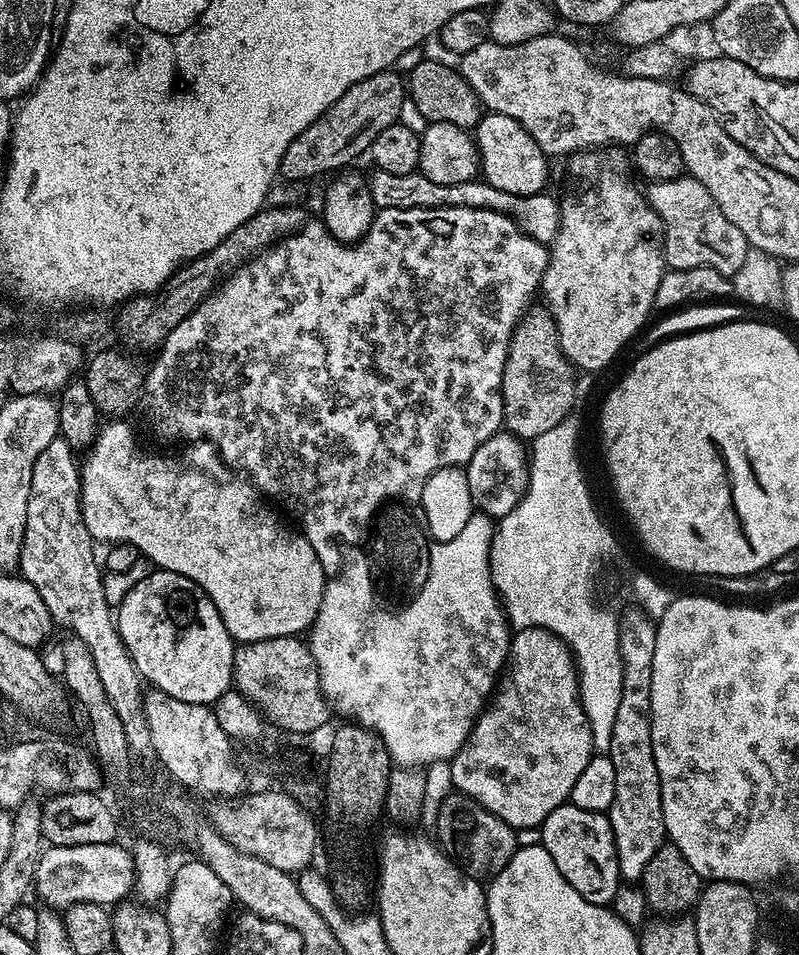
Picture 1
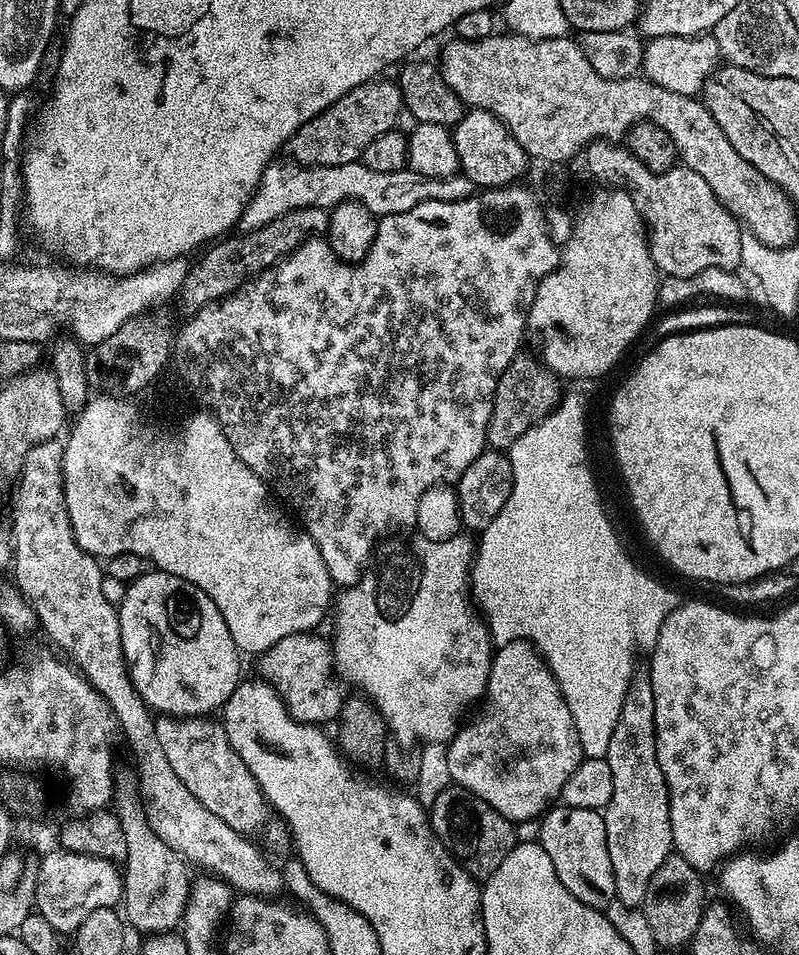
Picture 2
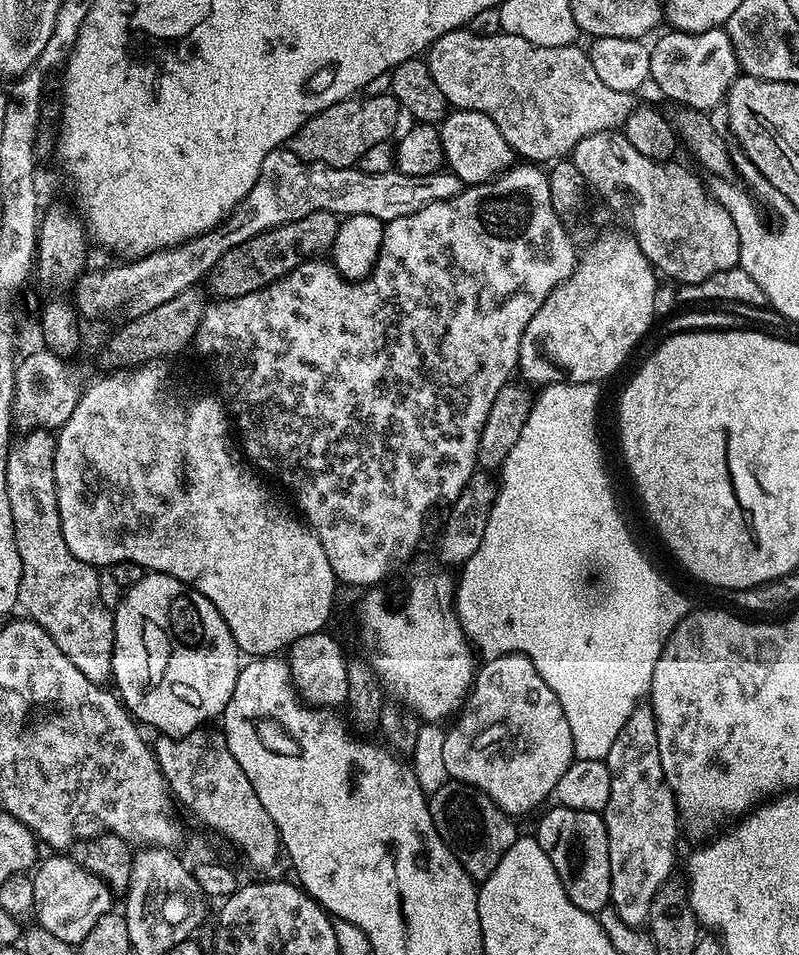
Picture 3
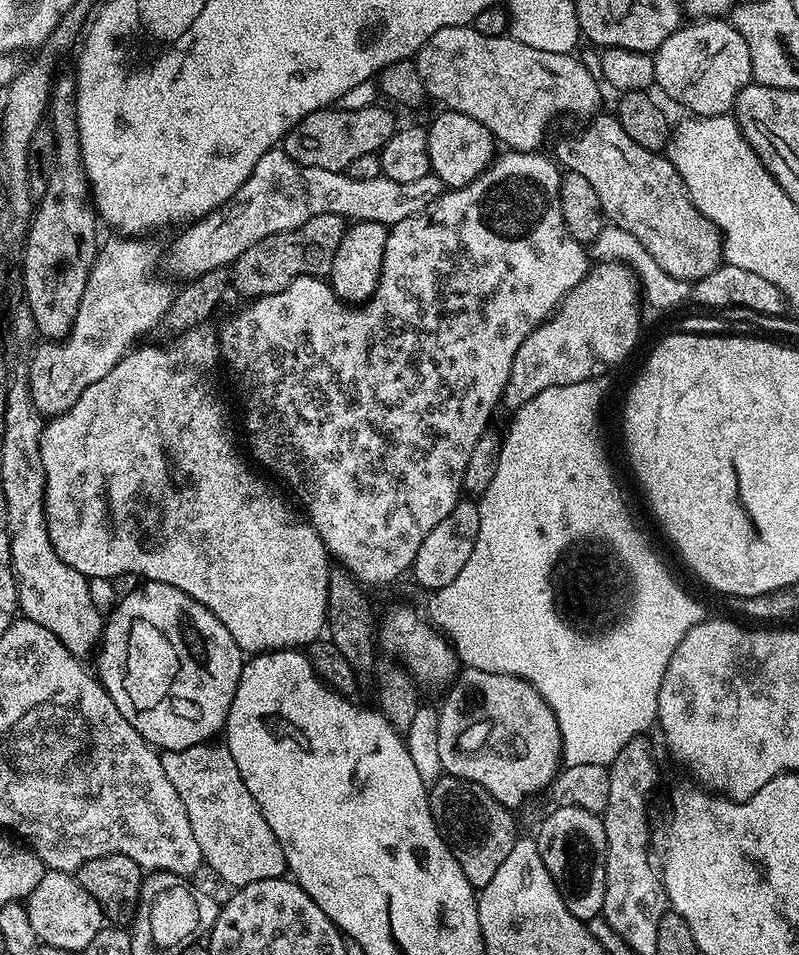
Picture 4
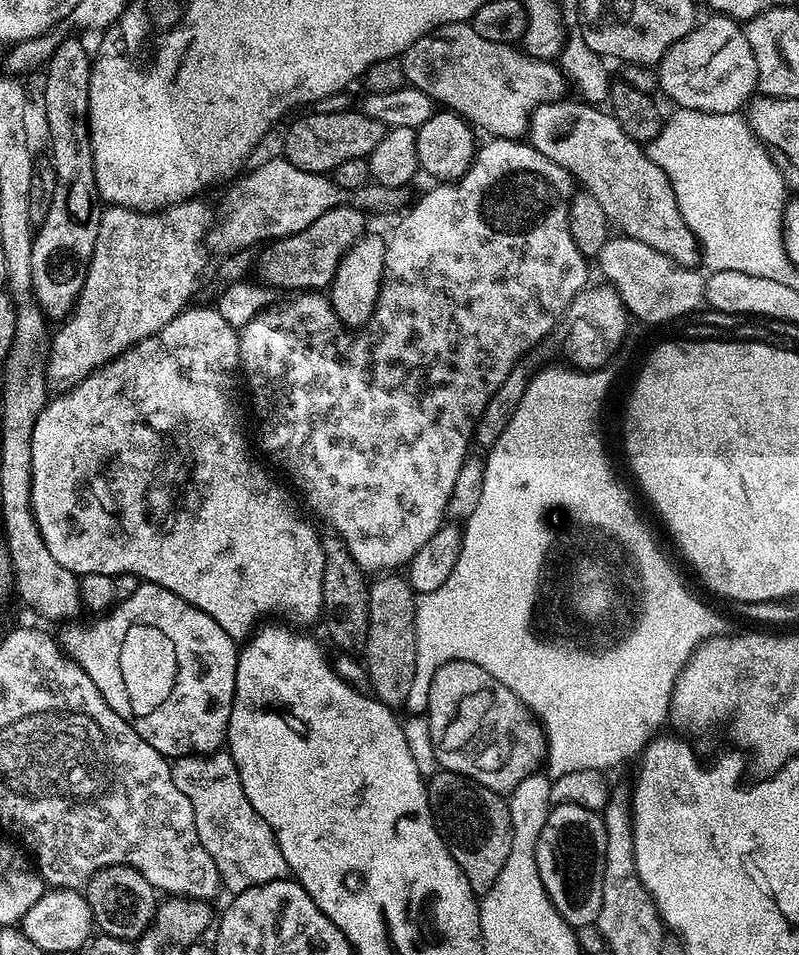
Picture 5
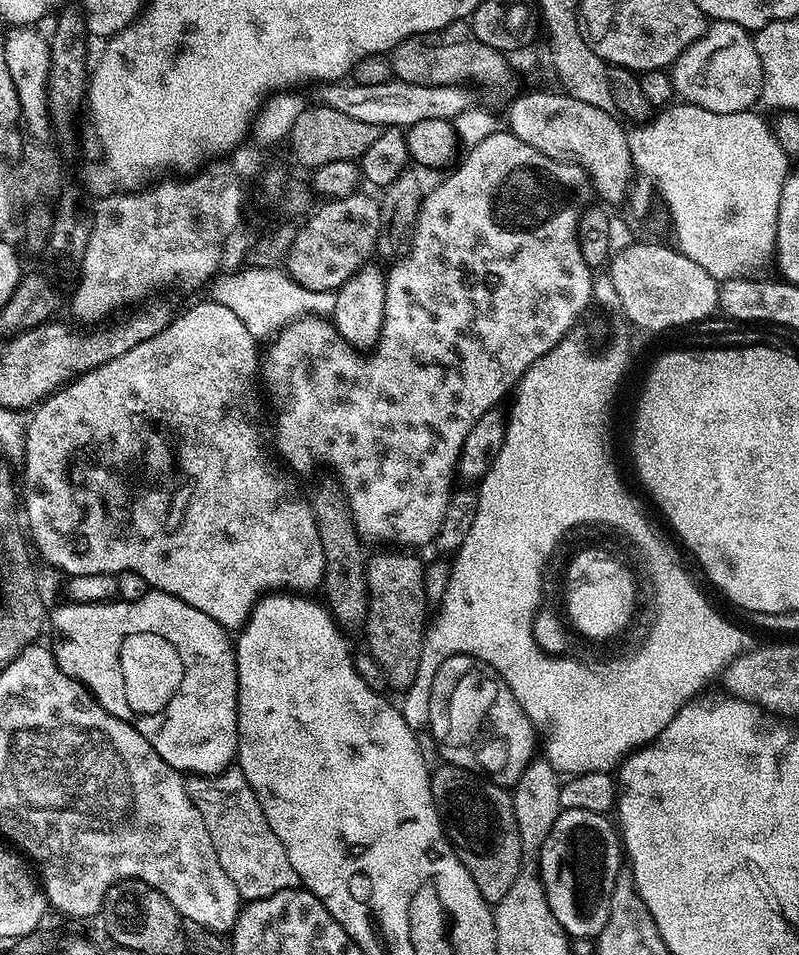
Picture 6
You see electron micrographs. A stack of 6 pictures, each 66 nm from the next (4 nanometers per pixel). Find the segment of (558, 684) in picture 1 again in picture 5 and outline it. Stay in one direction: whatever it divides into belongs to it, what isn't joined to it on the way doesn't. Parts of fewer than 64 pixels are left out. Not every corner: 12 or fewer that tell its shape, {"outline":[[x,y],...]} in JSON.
{"outline":[[447,660],[426,690],[445,772],[510,794],[548,741],[498,678]]}

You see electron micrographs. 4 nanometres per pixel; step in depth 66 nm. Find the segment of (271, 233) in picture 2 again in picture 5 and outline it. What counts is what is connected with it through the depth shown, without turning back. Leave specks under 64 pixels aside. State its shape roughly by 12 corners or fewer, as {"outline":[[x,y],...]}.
{"outline":[[345,202],[273,240],[254,268],[265,285],[324,290],[365,235]]}

